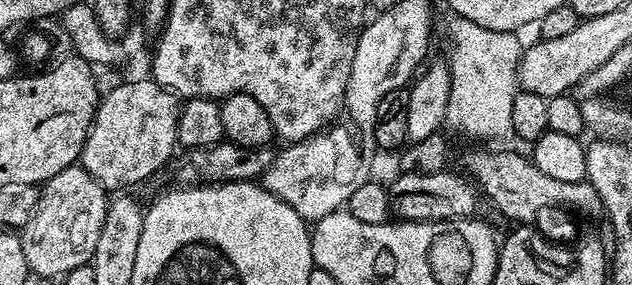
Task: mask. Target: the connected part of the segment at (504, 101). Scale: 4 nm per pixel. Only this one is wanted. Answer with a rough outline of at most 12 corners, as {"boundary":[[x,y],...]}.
{"boundary":[[451,19],[446,124],[512,129],[515,33]]}

